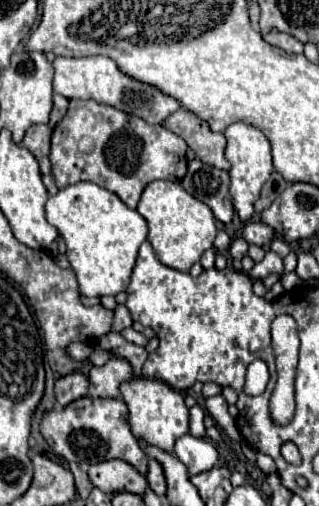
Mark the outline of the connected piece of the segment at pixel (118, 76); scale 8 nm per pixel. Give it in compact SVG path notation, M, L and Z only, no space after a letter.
M56 56L54 70L56 70L54 92L66 96L68 100L94 98L100 104L110 104L122 112L134 114L134 116L146 120L148 124L162 124L172 112L176 112L180 108L180 102L176 98L160 92L158 88L154 88L150 84L138 82L132 76L124 74L116 66L116 62L112 58L106 58L106 56L86 56L86 58Z

